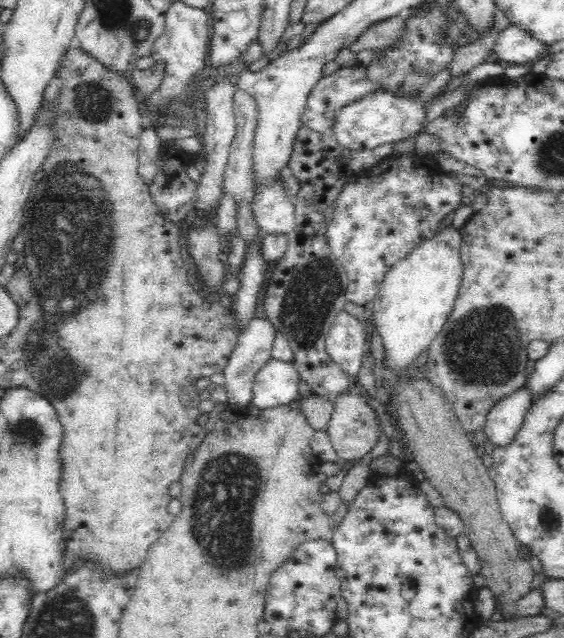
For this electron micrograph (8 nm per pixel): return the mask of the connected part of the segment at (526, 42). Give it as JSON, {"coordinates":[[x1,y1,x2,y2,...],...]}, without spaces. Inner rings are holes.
{"coordinates":[[509,24,499,34,493,58,515,65,527,65,537,61,546,49,546,44,541,40,537,40,525,30]]}

